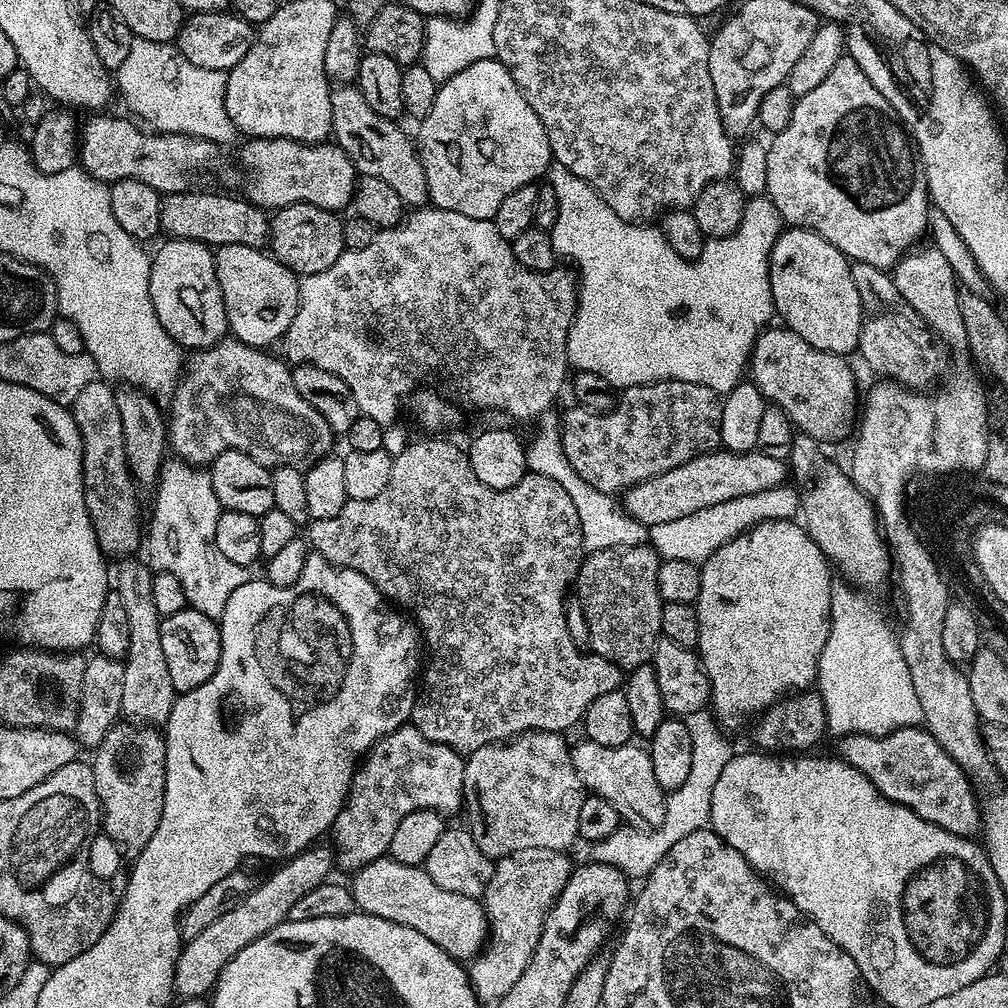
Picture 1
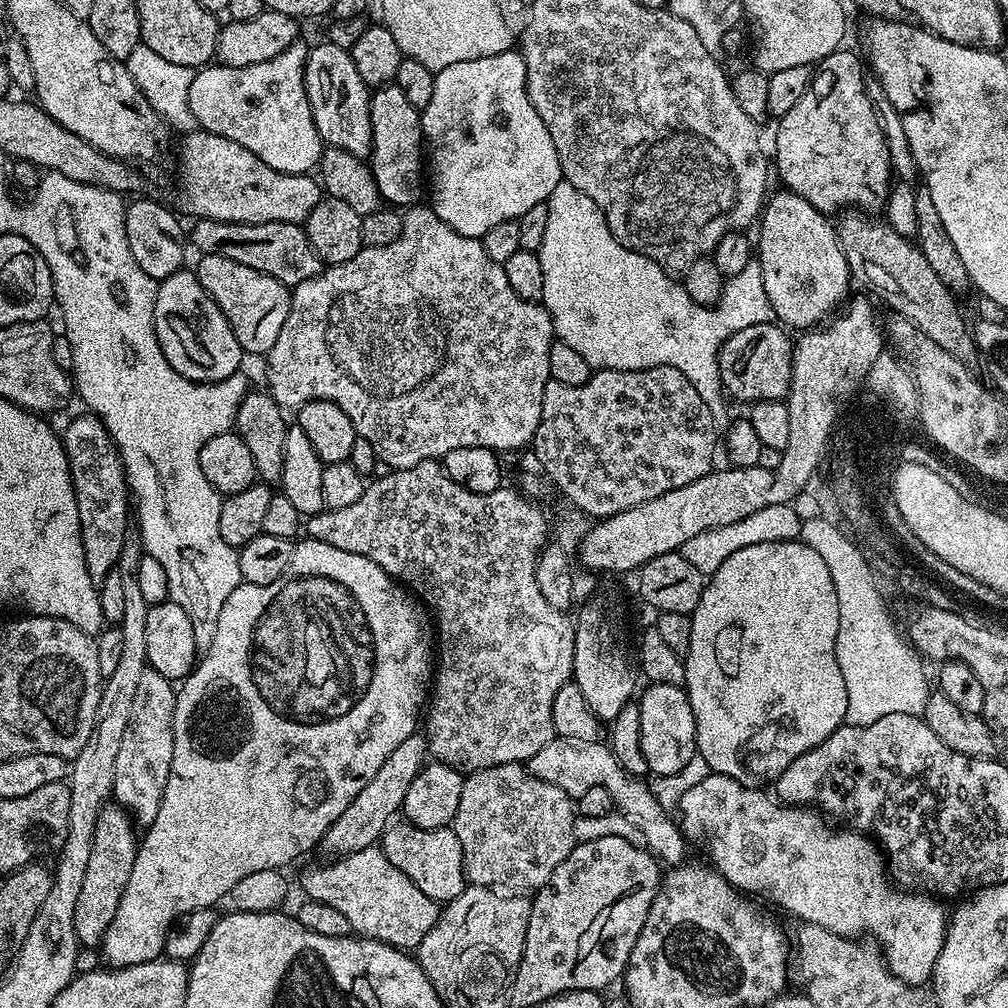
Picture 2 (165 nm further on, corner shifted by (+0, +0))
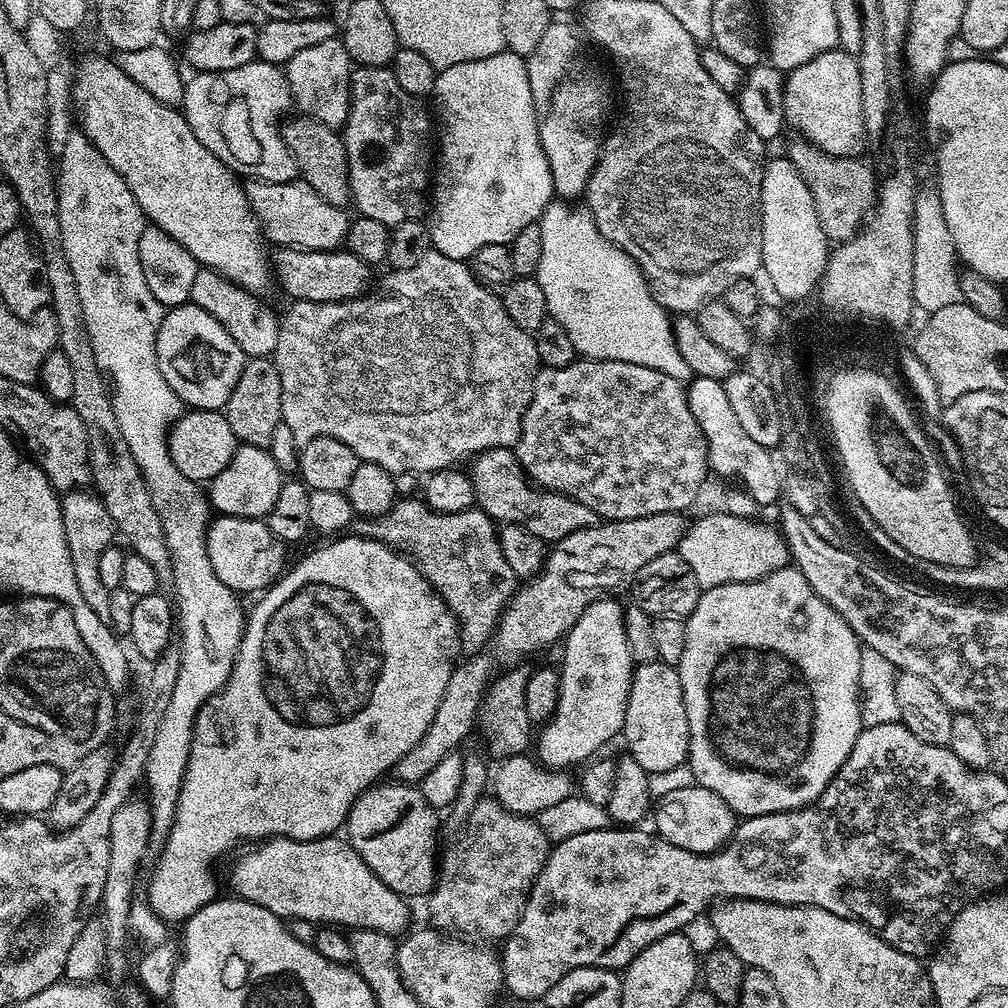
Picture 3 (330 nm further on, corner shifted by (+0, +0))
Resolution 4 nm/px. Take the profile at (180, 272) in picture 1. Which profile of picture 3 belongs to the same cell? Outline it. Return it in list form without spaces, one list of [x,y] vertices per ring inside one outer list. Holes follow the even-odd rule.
[[[194,303],[180,304],[165,311],[158,326],[156,357],[162,370],[162,378],[178,394],[185,405],[192,410],[220,410],[238,382],[238,374],[244,369],[245,354],[226,334],[224,327],[206,310]]]

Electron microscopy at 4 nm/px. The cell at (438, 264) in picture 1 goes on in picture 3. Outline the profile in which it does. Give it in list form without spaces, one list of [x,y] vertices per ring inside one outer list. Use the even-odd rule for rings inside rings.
[[[429,250],[410,270],[393,271],[392,276],[384,280],[384,293],[381,296],[369,295],[367,298],[334,302],[306,302],[292,300],[288,313],[280,320],[278,346],[274,353],[278,378],[282,378],[282,414],[281,421],[290,426],[296,445],[305,444],[314,438],[329,436],[346,442],[350,450],[365,464],[377,464],[393,474],[400,472],[437,472],[443,468],[459,465],[463,456],[475,457],[477,452],[488,448],[515,449],[520,440],[520,431],[530,398],[534,394],[536,373],[542,365],[538,358],[538,346],[535,335],[522,330],[506,314],[506,306],[499,295],[496,296],[489,285],[484,284],[472,273],[471,267],[463,260],[446,258],[446,254]]]

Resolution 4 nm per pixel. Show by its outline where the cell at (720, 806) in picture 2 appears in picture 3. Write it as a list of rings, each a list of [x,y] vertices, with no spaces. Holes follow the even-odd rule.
[[[693,786],[691,788],[683,788],[682,790],[667,790],[663,795],[664,797],[661,800],[659,797],[654,804],[654,816],[656,812],[655,831],[663,840],[670,842],[674,846],[678,846],[682,850],[702,853],[719,852],[736,830],[738,823],[736,813],[730,810],[730,806],[726,806],[726,802],[722,802],[722,798],[718,798],[718,794],[714,794],[710,790]]]

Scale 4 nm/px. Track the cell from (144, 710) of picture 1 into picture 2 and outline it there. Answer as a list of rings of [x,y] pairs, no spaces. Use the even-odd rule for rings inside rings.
[[[148,667],[140,678],[134,693],[134,702],[130,702],[130,722],[126,722],[126,731],[122,734],[122,743],[118,745],[118,758],[114,762],[114,782],[112,796],[141,829],[147,830],[158,818],[162,806],[162,794],[170,778],[170,762],[174,758],[174,706],[177,689],[173,681],[162,678],[153,668]]]

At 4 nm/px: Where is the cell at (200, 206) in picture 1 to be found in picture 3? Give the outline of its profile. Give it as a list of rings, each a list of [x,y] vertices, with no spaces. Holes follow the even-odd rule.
[[[277,247],[274,252],[274,264],[278,276],[284,279],[284,292],[292,300],[306,302],[342,302],[363,297],[369,291],[368,279],[373,269],[362,258],[347,250],[319,252],[309,248]]]

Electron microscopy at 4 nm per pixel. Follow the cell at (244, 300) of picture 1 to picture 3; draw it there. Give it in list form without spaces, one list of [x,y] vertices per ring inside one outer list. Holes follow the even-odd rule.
[[[201,266],[198,274],[194,274],[194,287],[190,290],[190,301],[196,304],[210,318],[218,321],[238,342],[238,346],[244,351],[245,357],[254,356],[271,357],[278,346],[278,330],[280,320],[272,313],[270,305],[255,292],[248,292],[241,284],[235,284],[225,276],[220,276],[213,268]]]

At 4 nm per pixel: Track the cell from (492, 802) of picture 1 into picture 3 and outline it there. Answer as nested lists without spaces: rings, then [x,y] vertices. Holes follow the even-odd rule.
[[[482,798],[468,815],[456,844],[443,849],[442,863],[438,868],[436,887],[427,897],[428,912],[432,915],[431,927],[445,934],[473,932],[488,940],[503,941],[514,930],[516,920],[528,900],[528,891],[538,878],[542,866],[546,866],[550,841],[539,823],[531,816],[519,816],[506,810],[494,798]]]

